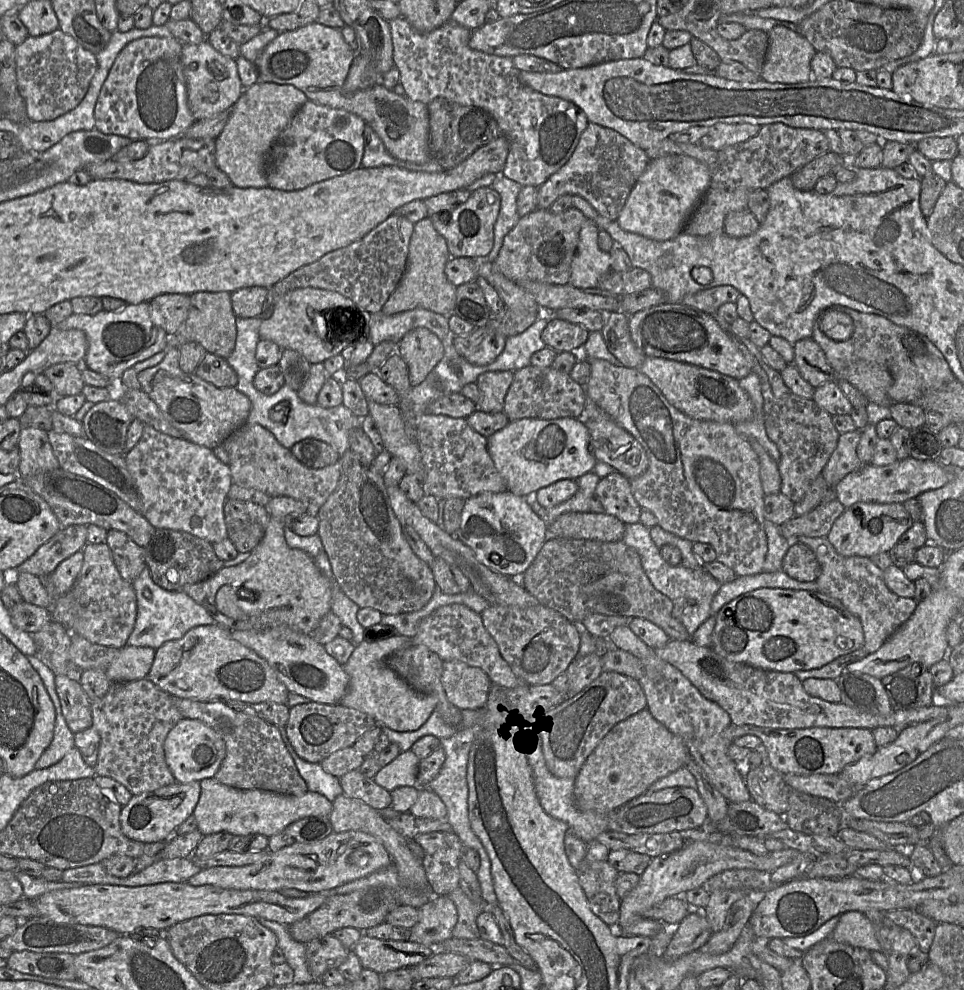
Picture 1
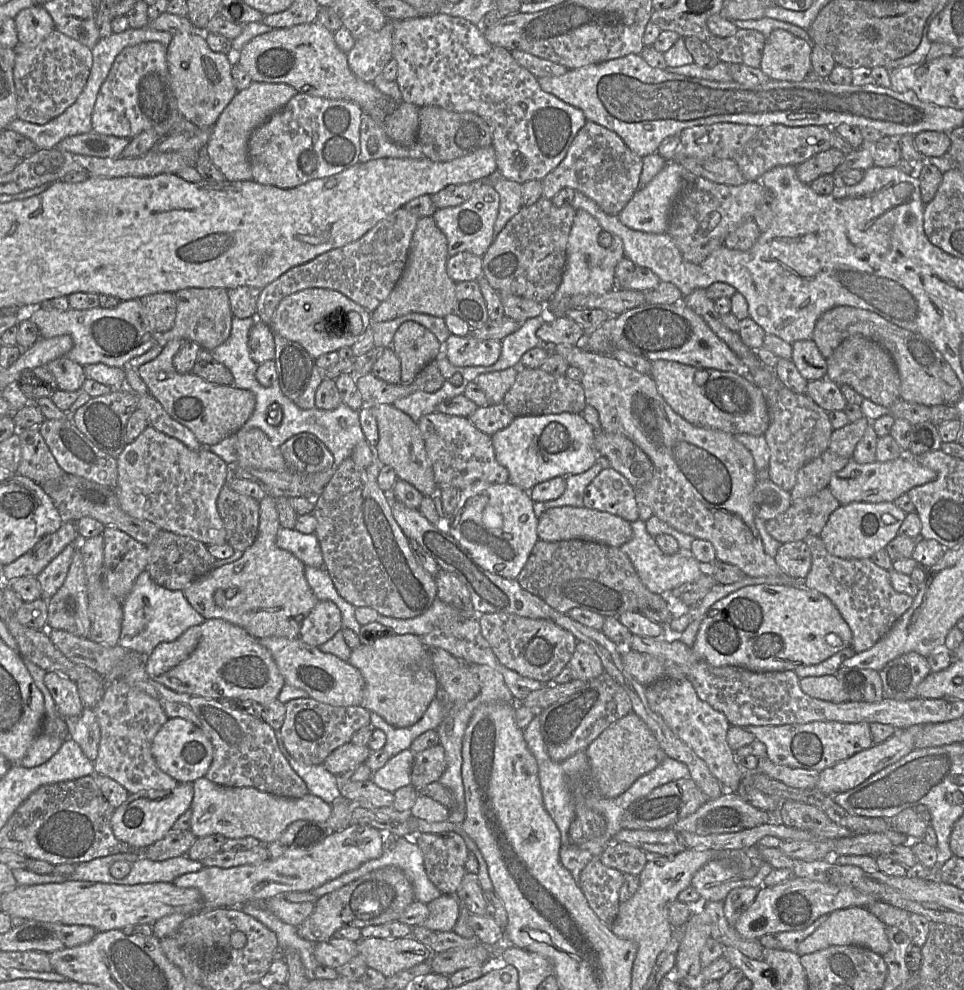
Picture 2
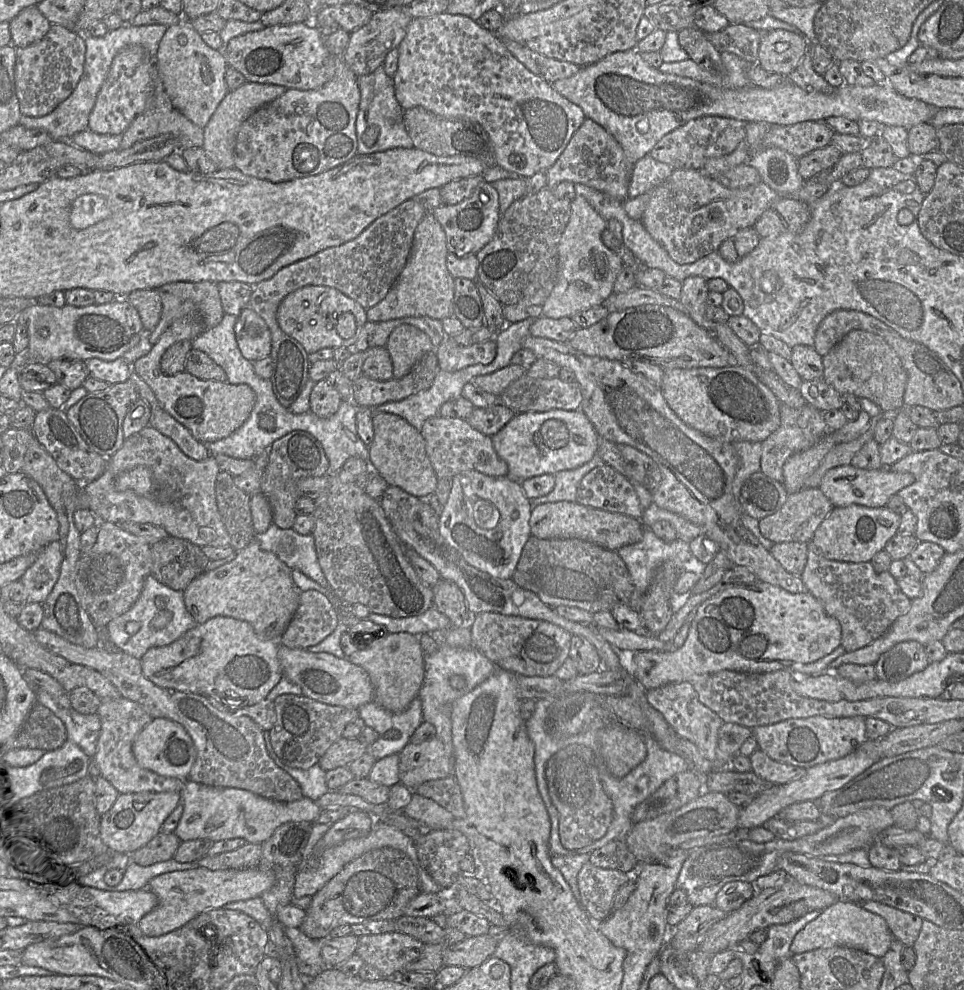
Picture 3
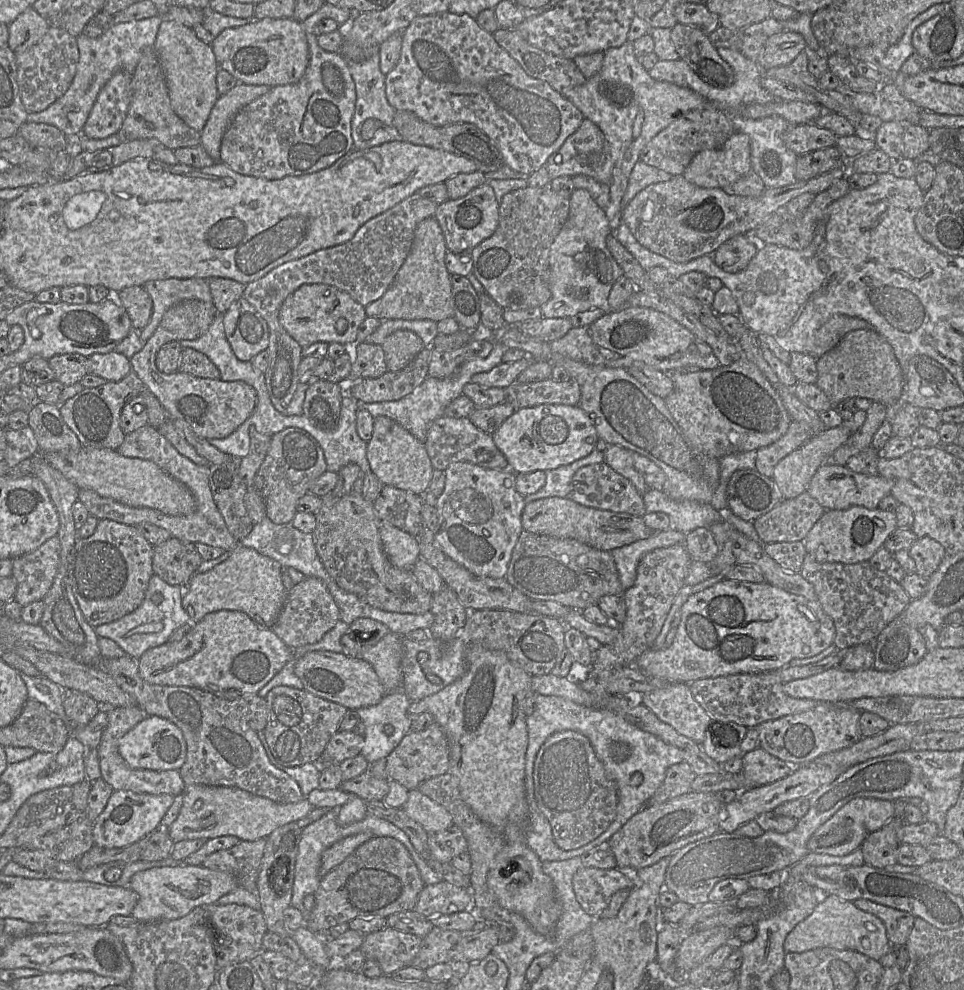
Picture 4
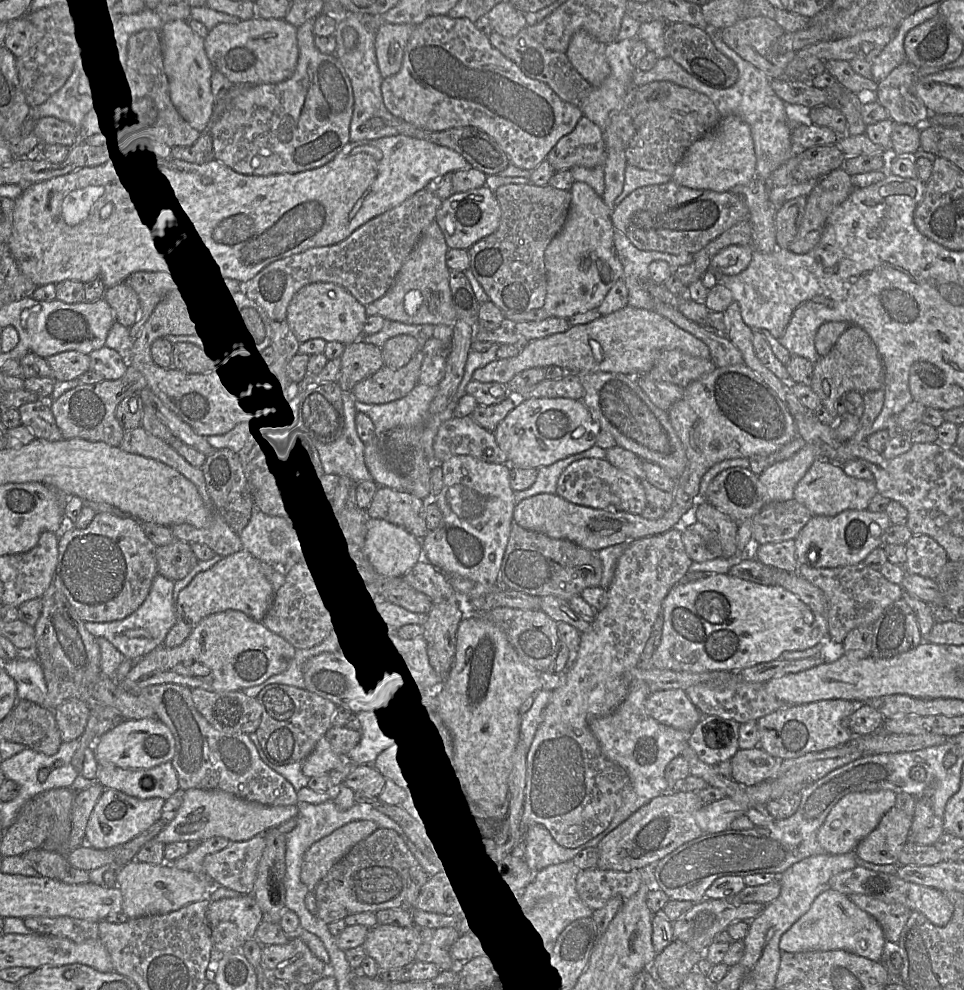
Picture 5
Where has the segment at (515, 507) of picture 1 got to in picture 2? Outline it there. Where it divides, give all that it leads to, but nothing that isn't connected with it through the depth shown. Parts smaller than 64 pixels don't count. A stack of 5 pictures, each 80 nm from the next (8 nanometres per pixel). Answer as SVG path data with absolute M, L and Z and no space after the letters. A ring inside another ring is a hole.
M476 481L460 490L458 504L452 515L444 517L449 532L485 570L516 579L539 540L539 517L533 510L529 493L512 484Z

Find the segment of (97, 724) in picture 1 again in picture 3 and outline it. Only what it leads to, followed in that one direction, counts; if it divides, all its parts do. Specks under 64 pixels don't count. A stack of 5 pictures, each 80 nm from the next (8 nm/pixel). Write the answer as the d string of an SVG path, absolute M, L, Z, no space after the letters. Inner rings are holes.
M125 697L118 699L101 699L97 715L101 720L101 734L98 739L94 760L100 769L100 775L121 793L139 792L181 792L185 779L160 775L141 767L134 754L133 743L137 735L154 719L138 703Z

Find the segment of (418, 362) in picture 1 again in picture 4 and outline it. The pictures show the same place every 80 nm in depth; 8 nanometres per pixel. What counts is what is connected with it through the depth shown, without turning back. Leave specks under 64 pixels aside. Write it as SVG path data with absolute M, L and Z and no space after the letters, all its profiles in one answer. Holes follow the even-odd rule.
M397 330L381 344L388 371L404 369L425 347L422 339L410 330Z

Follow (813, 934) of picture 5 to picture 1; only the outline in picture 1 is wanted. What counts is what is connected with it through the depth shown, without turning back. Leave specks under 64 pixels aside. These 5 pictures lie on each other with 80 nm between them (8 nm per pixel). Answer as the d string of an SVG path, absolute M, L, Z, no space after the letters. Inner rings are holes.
M859 911L841 914L830 938L840 943L867 949L870 952L881 950L872 923L864 913Z

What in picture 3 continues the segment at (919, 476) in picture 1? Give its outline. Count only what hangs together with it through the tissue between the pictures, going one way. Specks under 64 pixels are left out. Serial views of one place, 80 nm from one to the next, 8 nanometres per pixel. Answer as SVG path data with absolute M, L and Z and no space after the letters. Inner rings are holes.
M852 465L838 466L830 469L824 475L819 489L831 501L834 507L846 507L852 504L869 508L885 507L889 498L901 489L911 485L914 476L908 472L894 472L888 467L876 470L855 468Z

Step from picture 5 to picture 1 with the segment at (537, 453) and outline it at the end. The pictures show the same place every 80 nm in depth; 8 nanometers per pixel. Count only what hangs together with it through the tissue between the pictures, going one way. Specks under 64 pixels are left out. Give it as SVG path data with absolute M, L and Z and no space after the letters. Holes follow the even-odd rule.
M522 418L510 421L487 438L487 448L508 490L526 498L558 480L575 480L593 471L597 463L590 450L589 431L581 418Z

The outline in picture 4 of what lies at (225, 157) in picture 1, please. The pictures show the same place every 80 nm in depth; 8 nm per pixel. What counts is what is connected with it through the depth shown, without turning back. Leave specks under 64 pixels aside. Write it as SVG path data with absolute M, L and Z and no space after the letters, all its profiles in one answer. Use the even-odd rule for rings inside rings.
M238 83L220 95L201 131L201 146L215 161L220 161L220 146L223 135L236 114L247 104L270 90L268 85Z

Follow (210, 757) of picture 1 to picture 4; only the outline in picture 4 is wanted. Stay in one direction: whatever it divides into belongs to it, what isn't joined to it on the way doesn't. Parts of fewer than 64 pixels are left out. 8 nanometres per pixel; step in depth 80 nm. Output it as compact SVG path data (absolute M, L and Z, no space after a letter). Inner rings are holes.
M149 715L120 739L118 750L131 768L154 771L179 771L187 756L187 744L180 728L164 718Z

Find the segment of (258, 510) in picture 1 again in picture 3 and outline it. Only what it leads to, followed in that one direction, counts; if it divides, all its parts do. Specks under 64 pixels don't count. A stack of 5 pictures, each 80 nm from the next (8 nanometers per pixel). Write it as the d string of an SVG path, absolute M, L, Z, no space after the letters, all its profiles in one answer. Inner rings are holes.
M228 472L218 473L215 495L221 519L230 536L230 546L235 552L244 549L255 539L250 510L250 497L234 483Z

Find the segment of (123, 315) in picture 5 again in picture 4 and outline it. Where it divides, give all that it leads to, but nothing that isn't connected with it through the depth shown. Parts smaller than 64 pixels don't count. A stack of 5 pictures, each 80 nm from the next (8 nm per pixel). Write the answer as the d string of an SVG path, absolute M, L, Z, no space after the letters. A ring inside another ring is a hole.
M142 286L125 288L115 293L114 297L126 310L133 329L140 331L149 323L153 311L153 301Z

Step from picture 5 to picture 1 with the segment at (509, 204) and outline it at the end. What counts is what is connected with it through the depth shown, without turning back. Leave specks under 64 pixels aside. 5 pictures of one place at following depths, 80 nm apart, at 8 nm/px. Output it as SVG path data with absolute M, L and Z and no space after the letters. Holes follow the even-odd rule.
M573 206L561 213L536 208L520 217L504 237L503 245L493 263L506 278L516 284L525 281L568 284L579 233L587 220L588 218Z

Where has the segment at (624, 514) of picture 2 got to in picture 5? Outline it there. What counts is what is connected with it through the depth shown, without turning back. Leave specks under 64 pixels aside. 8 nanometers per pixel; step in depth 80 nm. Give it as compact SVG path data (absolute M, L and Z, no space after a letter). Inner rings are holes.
M584 458L572 462L561 473L556 494L574 504L631 514L641 514L648 504L641 481L613 466L605 458Z

